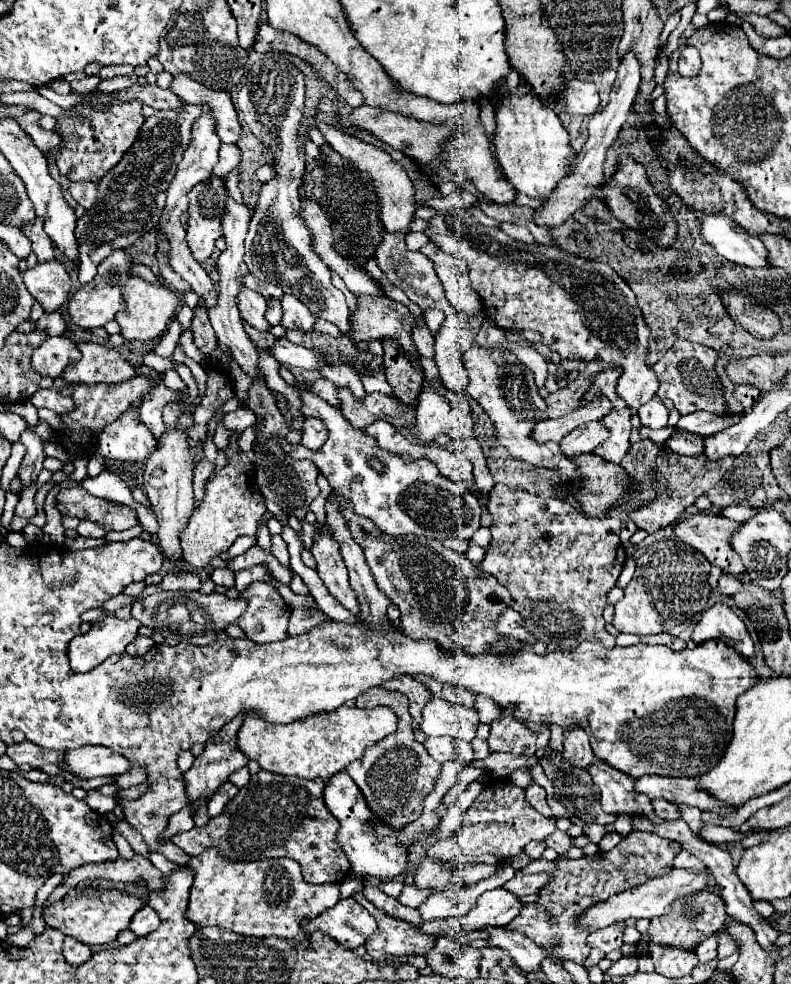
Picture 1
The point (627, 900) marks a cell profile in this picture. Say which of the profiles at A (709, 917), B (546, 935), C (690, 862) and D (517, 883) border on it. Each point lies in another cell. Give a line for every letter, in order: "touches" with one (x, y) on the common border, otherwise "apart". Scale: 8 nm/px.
A: touches (678, 898)
B: touches (612, 896)
C: touches (689, 871)
D: apart

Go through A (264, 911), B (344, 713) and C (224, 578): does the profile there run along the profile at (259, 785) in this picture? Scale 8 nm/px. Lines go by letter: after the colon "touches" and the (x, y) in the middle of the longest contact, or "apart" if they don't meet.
A: touches (266, 859)
B: touches (292, 775)
C: apart

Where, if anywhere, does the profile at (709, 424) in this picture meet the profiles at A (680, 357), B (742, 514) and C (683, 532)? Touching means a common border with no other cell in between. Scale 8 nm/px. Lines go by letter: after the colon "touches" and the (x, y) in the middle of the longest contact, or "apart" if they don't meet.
A: touches (707, 411)
B: apart
C: apart

